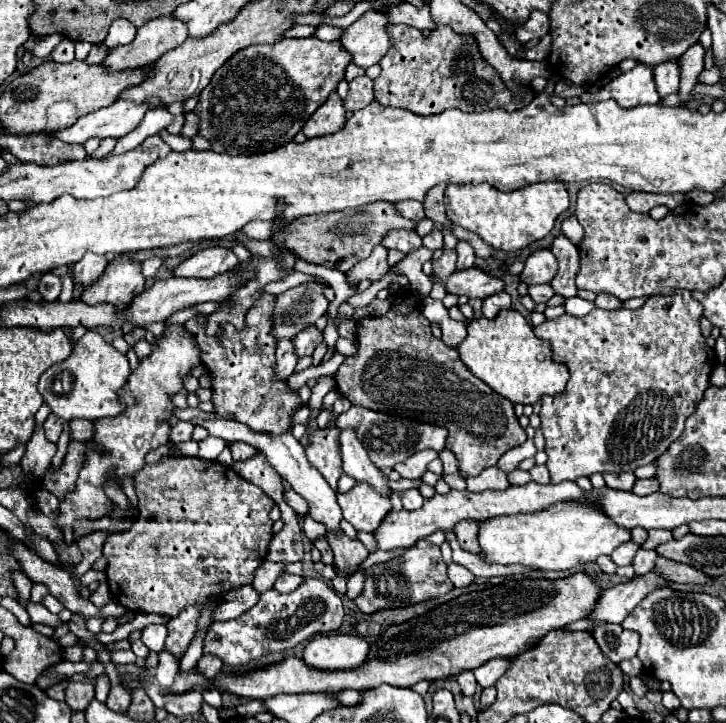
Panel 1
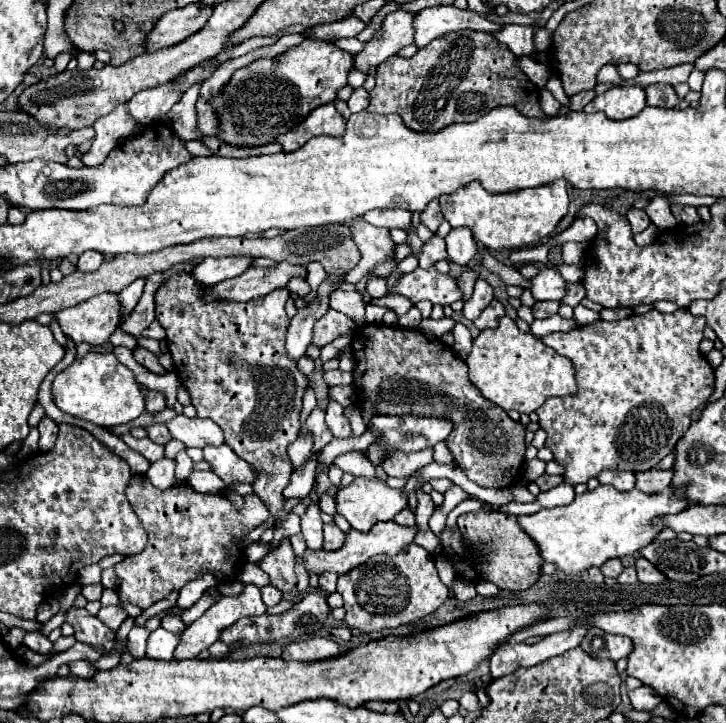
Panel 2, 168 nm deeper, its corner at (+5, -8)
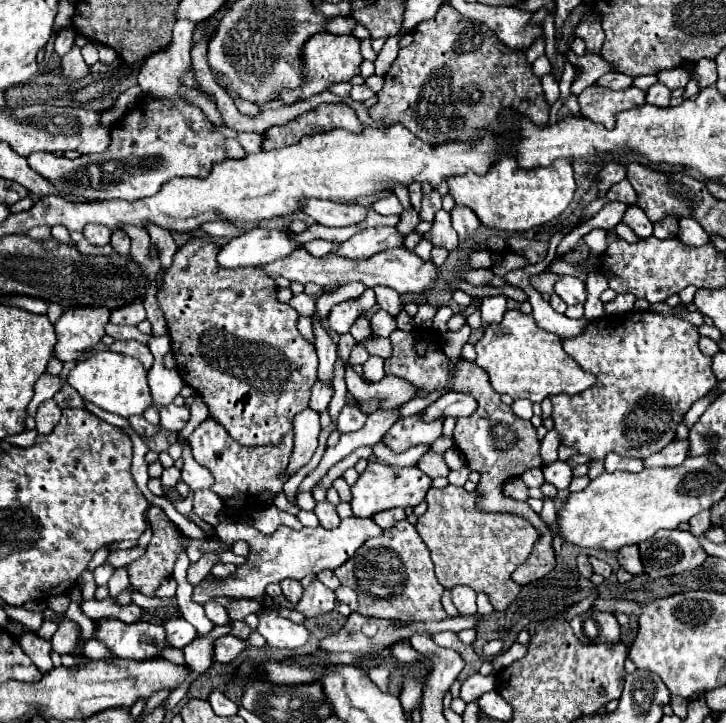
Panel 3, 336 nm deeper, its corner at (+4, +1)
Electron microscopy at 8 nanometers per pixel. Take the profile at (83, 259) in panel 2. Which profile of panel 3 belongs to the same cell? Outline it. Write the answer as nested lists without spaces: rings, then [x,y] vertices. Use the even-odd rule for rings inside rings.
[[[86,227],[84,229],[84,237],[86,237],[88,243],[102,247],[102,245],[108,245],[110,231],[106,227]]]

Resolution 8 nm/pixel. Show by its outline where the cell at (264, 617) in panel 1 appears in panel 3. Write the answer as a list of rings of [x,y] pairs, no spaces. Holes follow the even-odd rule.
[[[314,579],[306,589],[302,599],[296,603],[296,611],[302,613],[306,619],[324,615],[328,611],[332,611],[336,605],[336,597],[334,591],[328,589],[324,583],[320,583],[318,579]]]

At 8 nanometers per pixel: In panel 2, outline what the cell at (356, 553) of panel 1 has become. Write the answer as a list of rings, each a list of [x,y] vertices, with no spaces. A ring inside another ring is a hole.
[[[325,524],[323,532],[325,532],[325,542],[323,542],[325,550],[337,550],[343,546],[345,534],[339,530],[337,524]]]

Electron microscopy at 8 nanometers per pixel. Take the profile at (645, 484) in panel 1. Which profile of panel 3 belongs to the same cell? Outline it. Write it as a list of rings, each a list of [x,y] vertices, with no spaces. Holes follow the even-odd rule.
[[[672,441],[664,451],[644,459],[644,467],[678,467],[686,459],[688,441]]]

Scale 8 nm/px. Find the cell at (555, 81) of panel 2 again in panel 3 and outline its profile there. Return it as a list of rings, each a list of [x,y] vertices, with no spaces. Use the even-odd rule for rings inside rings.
[[[590,85],[578,95],[580,111],[588,115],[594,123],[602,123],[604,127],[612,129],[612,115],[644,105],[646,93],[638,87],[628,87],[620,91],[602,89],[600,85]]]

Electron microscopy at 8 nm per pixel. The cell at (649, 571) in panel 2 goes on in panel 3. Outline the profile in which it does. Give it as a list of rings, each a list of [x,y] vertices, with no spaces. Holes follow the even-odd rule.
[[[638,545],[622,547],[622,549],[618,551],[618,561],[620,561],[620,565],[622,565],[626,571],[630,571],[632,575],[644,573],[644,565],[642,565],[642,559],[640,559]]]

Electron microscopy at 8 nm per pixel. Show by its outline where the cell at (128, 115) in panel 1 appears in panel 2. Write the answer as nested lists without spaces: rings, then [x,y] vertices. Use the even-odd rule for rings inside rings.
[[[167,82],[167,84],[159,84],[155,88],[137,92],[127,102],[127,106],[135,120],[139,120],[141,124],[153,124],[159,118],[163,118],[171,110],[171,106],[181,100],[181,96],[183,96],[183,92],[179,92],[173,86],[173,82]]]

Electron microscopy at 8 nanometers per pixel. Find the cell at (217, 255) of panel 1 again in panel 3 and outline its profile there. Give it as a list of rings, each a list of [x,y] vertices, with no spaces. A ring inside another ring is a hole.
[[[252,229],[232,241],[228,241],[218,253],[218,265],[226,269],[260,267],[272,263],[284,255],[290,255],[300,245],[290,241],[278,229]]]

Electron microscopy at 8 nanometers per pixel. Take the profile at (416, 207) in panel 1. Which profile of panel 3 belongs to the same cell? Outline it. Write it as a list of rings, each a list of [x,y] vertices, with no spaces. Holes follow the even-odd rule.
[[[394,193],[388,195],[388,197],[378,199],[376,203],[372,203],[370,209],[380,213],[380,215],[400,215],[402,213],[402,205],[400,205],[400,201],[398,201],[398,197]]]

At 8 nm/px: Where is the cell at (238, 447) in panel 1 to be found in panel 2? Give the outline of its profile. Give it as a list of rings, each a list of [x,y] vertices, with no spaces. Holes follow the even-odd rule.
[[[227,444],[207,446],[203,448],[205,462],[209,462],[211,470],[225,482],[225,486],[233,486],[239,482],[253,484],[257,480],[257,470],[239,458]]]

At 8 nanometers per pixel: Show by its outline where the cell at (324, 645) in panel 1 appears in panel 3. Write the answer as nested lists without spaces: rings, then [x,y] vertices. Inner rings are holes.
[[[278,611],[262,615],[258,631],[260,635],[264,635],[270,647],[280,647],[280,649],[300,649],[310,639],[310,631],[304,625],[296,625],[288,619],[278,617]]]

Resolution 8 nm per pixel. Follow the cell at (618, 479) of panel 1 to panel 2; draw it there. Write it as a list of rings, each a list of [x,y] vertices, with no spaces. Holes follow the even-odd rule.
[[[603,470],[599,476],[601,484],[611,484],[617,490],[629,490],[635,486],[635,474],[631,472],[617,472],[617,470]]]

